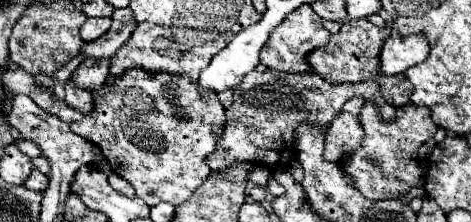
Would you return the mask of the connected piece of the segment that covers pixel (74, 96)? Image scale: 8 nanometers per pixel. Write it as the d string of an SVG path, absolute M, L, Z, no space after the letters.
M70 81L66 83L66 97L64 97L64 101L66 101L72 109L76 109L76 111L80 111L80 113L84 113L84 115L88 115L88 113L94 111L94 109L92 109L92 103L94 103L92 93L74 87Z

